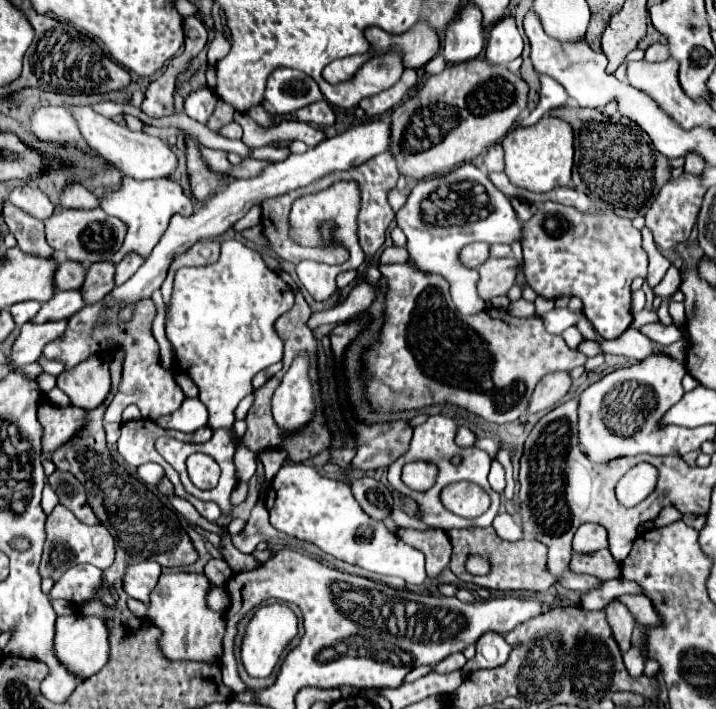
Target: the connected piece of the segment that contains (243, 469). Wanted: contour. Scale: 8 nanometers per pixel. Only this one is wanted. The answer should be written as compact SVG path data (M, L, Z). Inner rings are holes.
M233 434L233 442L236 445L233 462L239 472L239 482L247 482L257 470L256 454L247 449L243 444L236 442L236 434Z

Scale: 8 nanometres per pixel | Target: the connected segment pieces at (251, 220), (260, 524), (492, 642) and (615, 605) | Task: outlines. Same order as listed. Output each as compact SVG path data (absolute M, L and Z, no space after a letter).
M255 206L255 208L251 208L241 220L237 220L237 224L233 226L233 230L235 230L235 232L243 232L243 230L255 228L255 226L259 226L259 224L261 224L261 208Z
M259 500L251 512L251 518L245 524L245 530L239 536L233 536L233 546L243 554L253 554L255 546L261 540L269 540L269 536L279 536L277 530L269 526L269 516L263 500Z
M483 636L477 644L477 654L475 658L467 660L463 666L463 674L469 676L475 670L485 670L485 668L499 668L507 662L511 652L511 646L505 642L503 636Z
M613 600L607 608L607 620L609 626L613 630L613 636L620 647L622 653L627 652L631 648L631 636L635 627L635 618L629 612L629 608L625 604L621 604L619 600Z

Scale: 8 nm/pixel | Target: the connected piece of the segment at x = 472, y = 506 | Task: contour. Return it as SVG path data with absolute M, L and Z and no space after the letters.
M455 482L449 484L441 492L441 500L447 510L465 518L474 518L487 512L489 496L471 482Z

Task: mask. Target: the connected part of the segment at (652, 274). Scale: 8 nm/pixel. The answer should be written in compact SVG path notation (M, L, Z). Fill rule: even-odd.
M647 226L641 230L641 234L643 234L643 248L649 254L649 276L647 276L647 282L649 282L649 286L657 286L663 280L665 272L669 270L671 262L655 246L653 234L651 234L651 230Z

